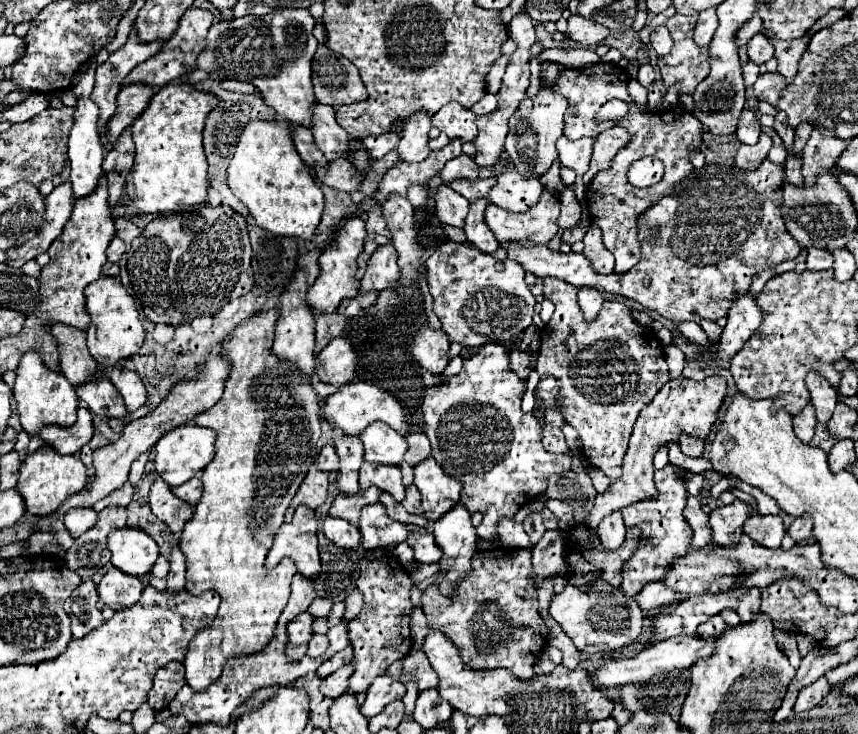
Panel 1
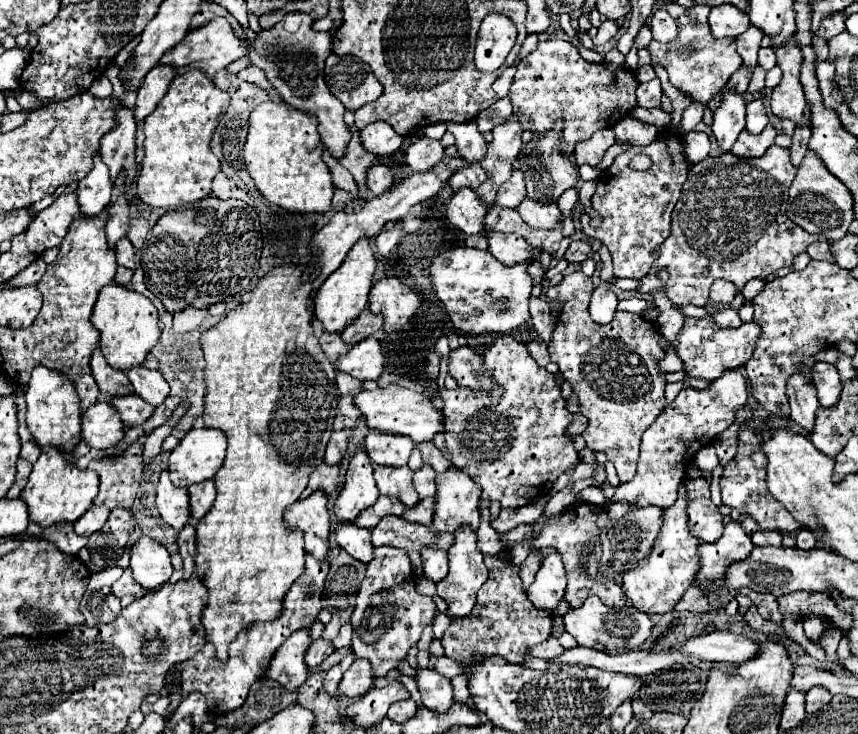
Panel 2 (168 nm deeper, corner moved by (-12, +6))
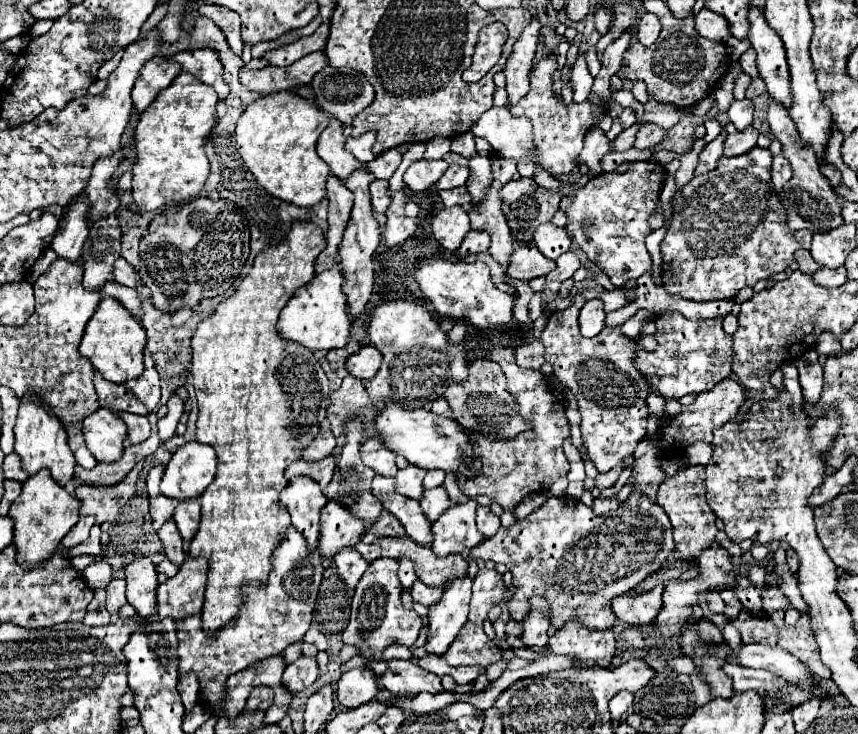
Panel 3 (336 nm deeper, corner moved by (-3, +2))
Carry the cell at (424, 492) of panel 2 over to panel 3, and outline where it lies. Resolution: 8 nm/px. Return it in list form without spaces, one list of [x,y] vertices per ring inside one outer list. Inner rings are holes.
[[[407,465],[405,469],[401,469],[397,475],[395,475],[395,487],[397,487],[397,493],[405,495],[405,497],[411,497],[411,499],[421,499],[423,497],[423,477],[425,477],[425,469],[419,469],[415,465]]]

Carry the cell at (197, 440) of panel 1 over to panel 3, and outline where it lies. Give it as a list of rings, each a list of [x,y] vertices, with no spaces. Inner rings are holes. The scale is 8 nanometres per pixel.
[[[189,441],[177,449],[165,467],[161,493],[171,499],[193,499],[211,485],[215,477],[217,455],[209,445]]]

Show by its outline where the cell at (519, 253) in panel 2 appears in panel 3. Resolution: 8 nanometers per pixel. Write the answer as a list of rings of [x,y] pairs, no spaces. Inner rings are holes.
[[[517,247],[511,257],[511,265],[507,269],[507,275],[511,279],[519,281],[531,281],[535,277],[545,277],[557,267],[555,261],[547,259],[537,247]]]

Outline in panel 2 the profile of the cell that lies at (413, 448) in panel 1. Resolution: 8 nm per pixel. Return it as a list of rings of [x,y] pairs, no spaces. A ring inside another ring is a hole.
[[[424,441],[422,445],[418,445],[418,449],[420,449],[420,453],[422,453],[422,459],[424,459],[424,463],[428,463],[428,465],[432,465],[434,467],[434,471],[446,471],[448,467],[450,467],[450,461],[448,459],[444,459],[444,455],[442,455],[442,451],[432,443],[432,441]]]

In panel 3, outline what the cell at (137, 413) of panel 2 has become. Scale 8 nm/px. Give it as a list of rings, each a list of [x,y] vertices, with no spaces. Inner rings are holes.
[[[119,413],[119,417],[127,425],[127,439],[129,439],[129,443],[137,445],[137,443],[143,443],[145,439],[149,439],[151,425],[149,425],[147,417],[133,415],[133,413]]]

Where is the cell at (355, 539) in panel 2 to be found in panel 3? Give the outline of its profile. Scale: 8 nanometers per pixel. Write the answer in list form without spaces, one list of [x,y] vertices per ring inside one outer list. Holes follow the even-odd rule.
[[[351,547],[337,553],[337,559],[333,563],[337,567],[337,575],[341,577],[341,581],[351,589],[355,589],[357,581],[361,579],[361,575],[369,567],[369,563],[365,563],[365,559],[359,557],[359,553],[355,549],[351,549]]]

